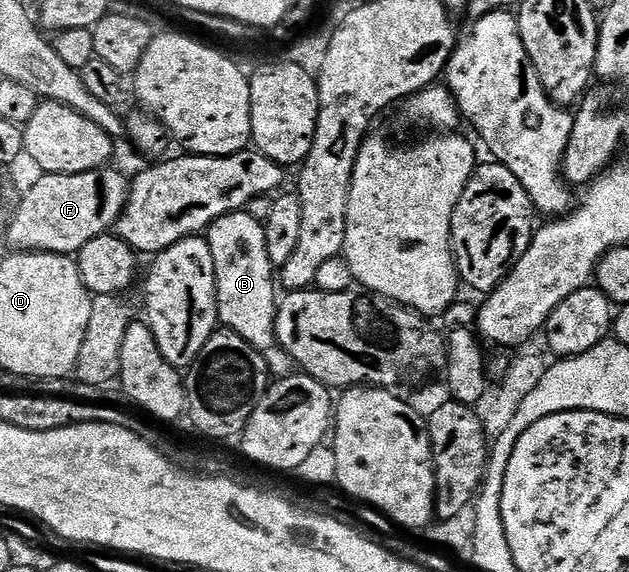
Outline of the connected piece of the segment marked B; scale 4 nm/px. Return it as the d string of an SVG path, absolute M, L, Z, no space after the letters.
M243 210L229 212L205 233L212 250L212 262L216 270L218 291L218 318L223 329L234 332L244 342L262 353L274 378L293 376L296 365L287 352L278 344L274 333L274 319L278 313L279 297L274 297L276 269L268 258L268 242L264 242L263 221L252 218Z

